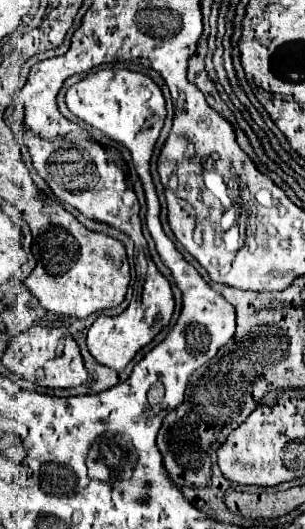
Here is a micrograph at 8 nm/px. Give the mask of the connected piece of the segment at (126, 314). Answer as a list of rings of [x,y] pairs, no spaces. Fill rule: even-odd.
[[[149,263],[149,271],[147,271],[147,277],[145,277],[137,303],[129,303],[129,307],[117,317],[99,315],[97,321],[89,329],[87,347],[89,347],[91,355],[97,359],[97,363],[121,373],[127,367],[127,363],[135,357],[135,353],[141,347],[145,347],[147,343],[151,343],[153,337],[163,327],[169,325],[173,309],[175,309],[175,303],[173,303],[173,293],[171,293],[169,281],[157,271],[157,267],[153,263]]]

